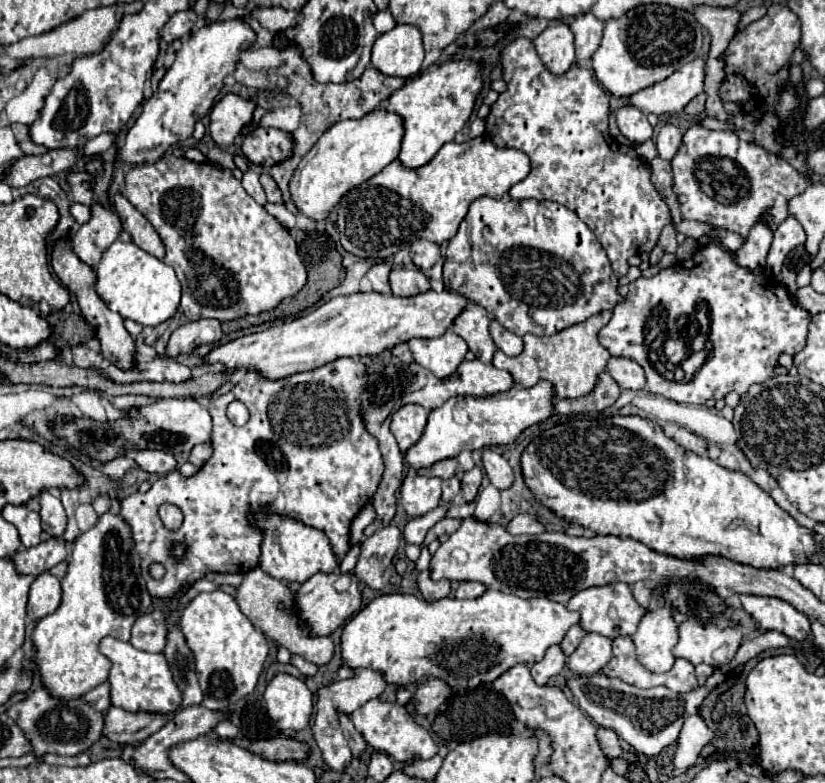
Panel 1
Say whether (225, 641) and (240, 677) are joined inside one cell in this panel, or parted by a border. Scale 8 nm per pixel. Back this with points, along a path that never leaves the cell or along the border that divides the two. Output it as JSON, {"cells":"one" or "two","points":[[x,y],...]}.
{"cells":"one","points":[[239,657]]}

